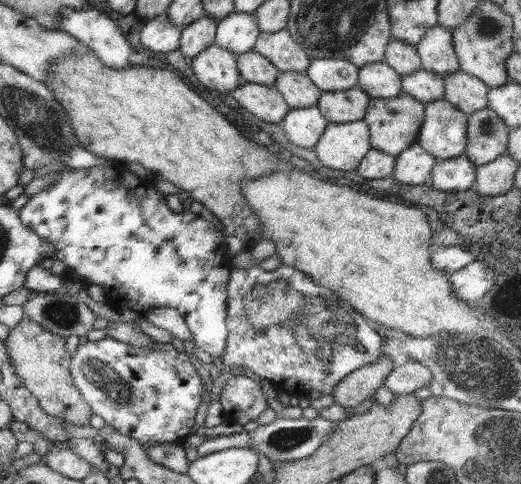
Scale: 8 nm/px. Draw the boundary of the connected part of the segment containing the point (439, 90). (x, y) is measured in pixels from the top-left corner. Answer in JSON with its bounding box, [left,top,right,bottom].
[401,69,443,104]

